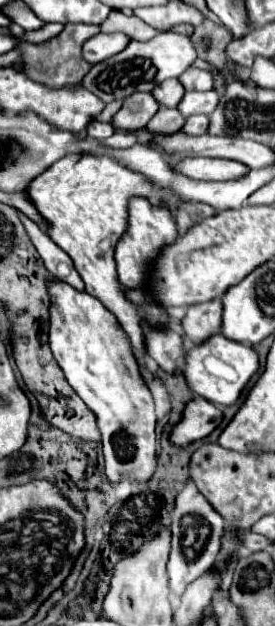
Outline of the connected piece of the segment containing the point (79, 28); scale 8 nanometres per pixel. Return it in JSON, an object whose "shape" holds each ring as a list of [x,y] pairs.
{"shape":[[[66,23],[62,33],[58,33],[54,39],[48,39],[46,43],[28,43],[18,41],[16,49],[20,51],[20,63],[24,71],[34,77],[42,79],[44,83],[50,83],[52,87],[62,87],[62,83],[80,83],[82,75],[90,71],[90,63],[86,63],[80,55],[82,43],[98,33],[98,25],[86,25],[86,23]]]}

